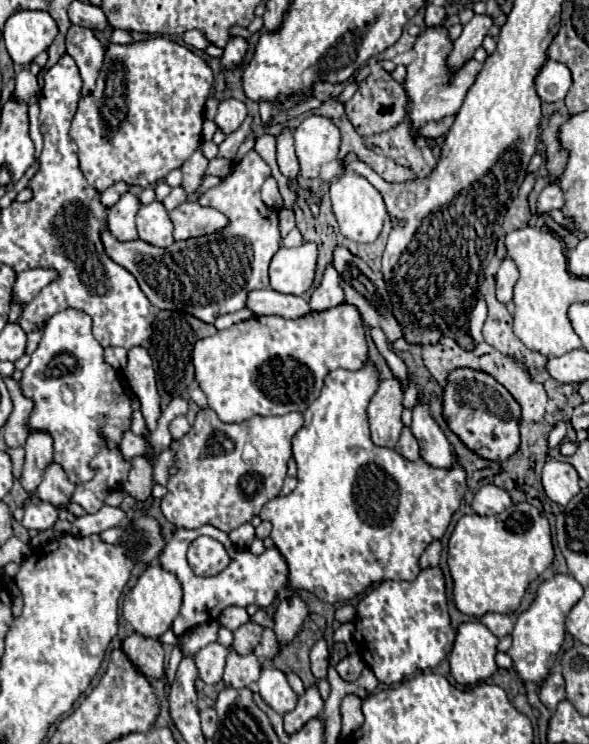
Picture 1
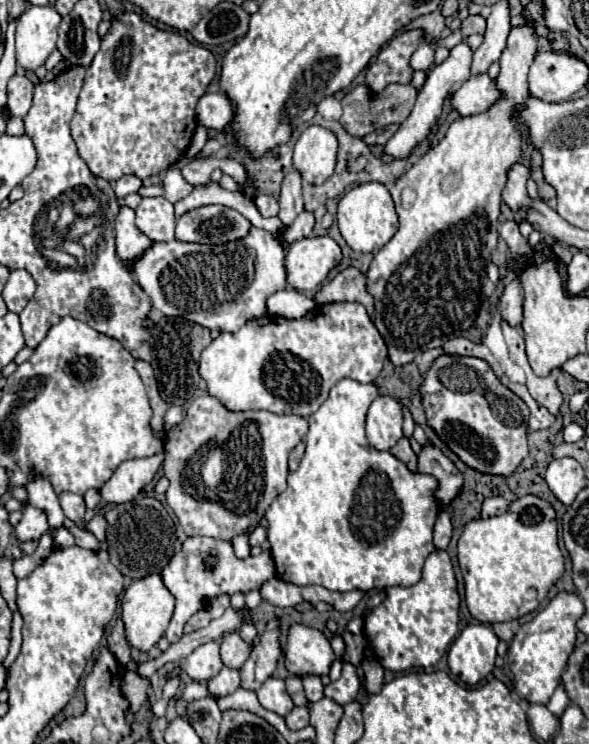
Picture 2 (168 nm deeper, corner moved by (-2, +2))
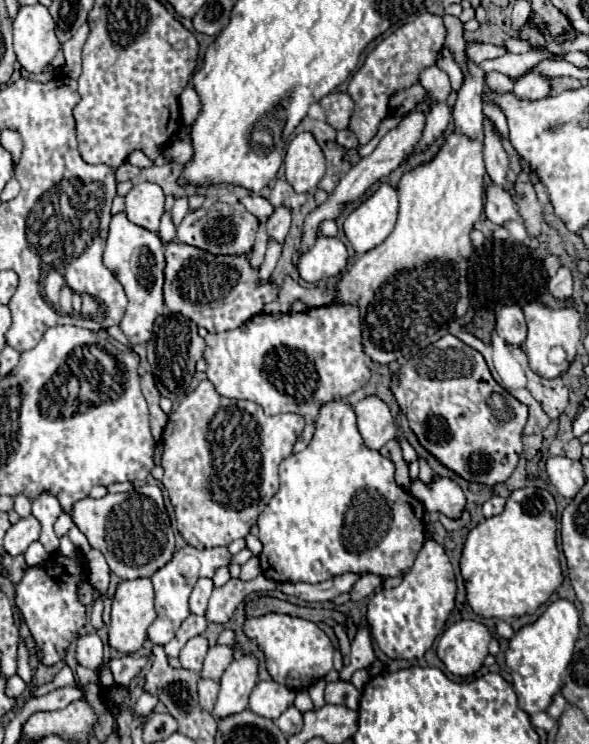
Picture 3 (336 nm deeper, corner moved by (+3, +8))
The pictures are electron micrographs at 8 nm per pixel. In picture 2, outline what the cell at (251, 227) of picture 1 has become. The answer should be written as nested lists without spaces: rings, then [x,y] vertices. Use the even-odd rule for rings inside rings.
[[[252,228],[250,234],[242,240],[228,242],[224,246],[204,246],[204,244],[186,244],[186,242],[162,242],[152,244],[132,266],[136,282],[150,296],[152,306],[158,308],[164,316],[182,316],[190,322],[196,322],[208,330],[220,332],[238,332],[248,320],[264,316],[266,298],[278,290],[286,288],[286,268],[282,258],[286,256],[284,244],[278,236]]]

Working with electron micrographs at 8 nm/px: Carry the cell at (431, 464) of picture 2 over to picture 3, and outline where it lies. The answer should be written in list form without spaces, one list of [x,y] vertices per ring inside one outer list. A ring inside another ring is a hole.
[[[433,476],[429,484],[419,478],[411,482],[411,494],[425,504],[429,512],[441,512],[449,518],[457,518],[465,508],[465,494],[457,482],[445,476]]]

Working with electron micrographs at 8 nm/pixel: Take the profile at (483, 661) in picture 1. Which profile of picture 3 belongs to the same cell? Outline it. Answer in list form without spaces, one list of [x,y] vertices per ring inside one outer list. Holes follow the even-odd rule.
[[[461,620],[449,626],[439,644],[437,656],[455,676],[471,676],[481,666],[491,640],[491,632],[475,620]]]

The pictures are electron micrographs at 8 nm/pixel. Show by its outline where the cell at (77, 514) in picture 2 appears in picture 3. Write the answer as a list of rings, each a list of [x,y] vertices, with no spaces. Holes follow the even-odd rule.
[[[151,484],[151,488],[147,486],[143,488],[143,494],[137,494],[137,536],[135,536],[133,510],[135,506],[131,504],[129,494],[107,494],[99,500],[87,496],[77,500],[71,508],[73,524],[87,536],[93,548],[103,552],[111,572],[115,572],[119,578],[125,580],[153,576],[153,572],[165,566],[175,552],[175,536],[163,504],[161,488]]]

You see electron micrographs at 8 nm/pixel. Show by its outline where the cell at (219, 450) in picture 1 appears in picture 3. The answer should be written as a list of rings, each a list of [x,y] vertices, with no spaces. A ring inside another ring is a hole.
[[[203,380],[199,382],[199,386],[179,404],[177,410],[173,410],[169,414],[169,422],[165,426],[165,432],[163,432],[163,470],[165,470],[165,476],[163,476],[163,486],[167,488],[167,494],[169,494],[169,500],[171,504],[175,506],[175,516],[177,516],[177,530],[179,534],[185,538],[187,544],[193,544],[195,548],[213,548],[213,546],[229,546],[233,540],[237,538],[245,538],[251,530],[251,526],[257,522],[257,516],[261,514],[261,508],[265,508],[265,504],[271,500],[271,496],[277,492],[279,488],[279,464],[281,460],[285,460],[287,456],[291,456],[291,450],[293,450],[293,444],[297,440],[297,436],[301,434],[305,426],[305,420],[301,414],[277,414],[277,416],[267,416],[263,412],[261,406],[257,406],[255,402],[249,402],[249,400],[231,400],[231,398],[225,398],[225,396],[219,396],[213,388],[213,384],[209,380]]]

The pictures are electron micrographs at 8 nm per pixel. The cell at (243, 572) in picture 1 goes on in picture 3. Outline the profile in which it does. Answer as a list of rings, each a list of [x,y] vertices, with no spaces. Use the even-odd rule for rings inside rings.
[[[185,546],[181,550],[177,550],[173,554],[173,558],[161,568],[157,570],[151,580],[153,580],[153,588],[155,588],[155,608],[157,608],[157,618],[155,622],[149,626],[149,640],[153,644],[161,644],[165,646],[173,636],[175,632],[179,630],[181,622],[189,616],[189,608],[187,608],[187,600],[189,600],[189,594],[191,594],[191,588],[195,586],[195,582],[199,578],[213,578],[215,570],[219,566],[227,566],[231,560],[231,554],[227,548],[195,548],[195,546]]]

